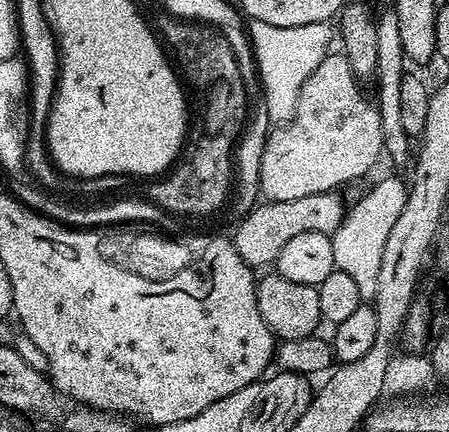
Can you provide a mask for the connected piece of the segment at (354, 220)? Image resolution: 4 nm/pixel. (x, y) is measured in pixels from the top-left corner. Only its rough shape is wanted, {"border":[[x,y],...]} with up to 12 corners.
{"border":[[377,181],[331,236],[336,269],[375,299],[408,185]]}

